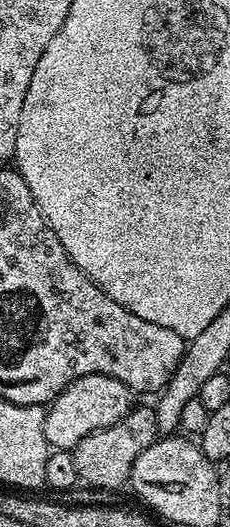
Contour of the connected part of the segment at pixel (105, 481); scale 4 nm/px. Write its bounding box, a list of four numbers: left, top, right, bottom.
[72,403,159,489]

